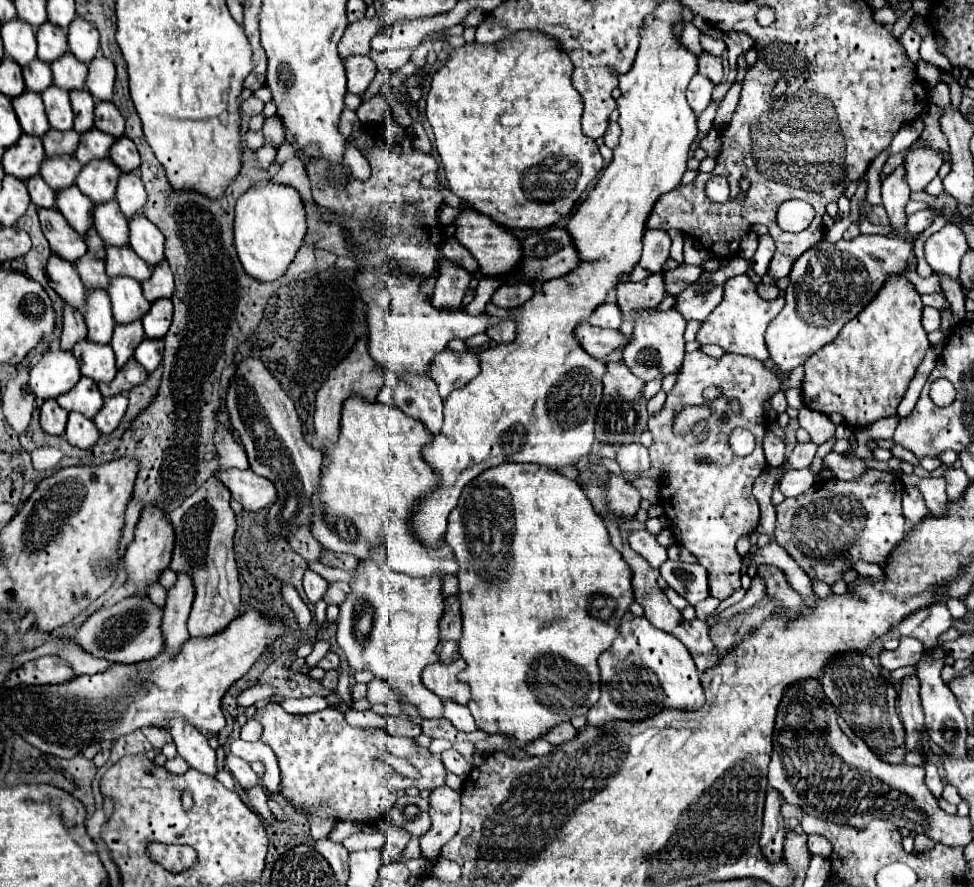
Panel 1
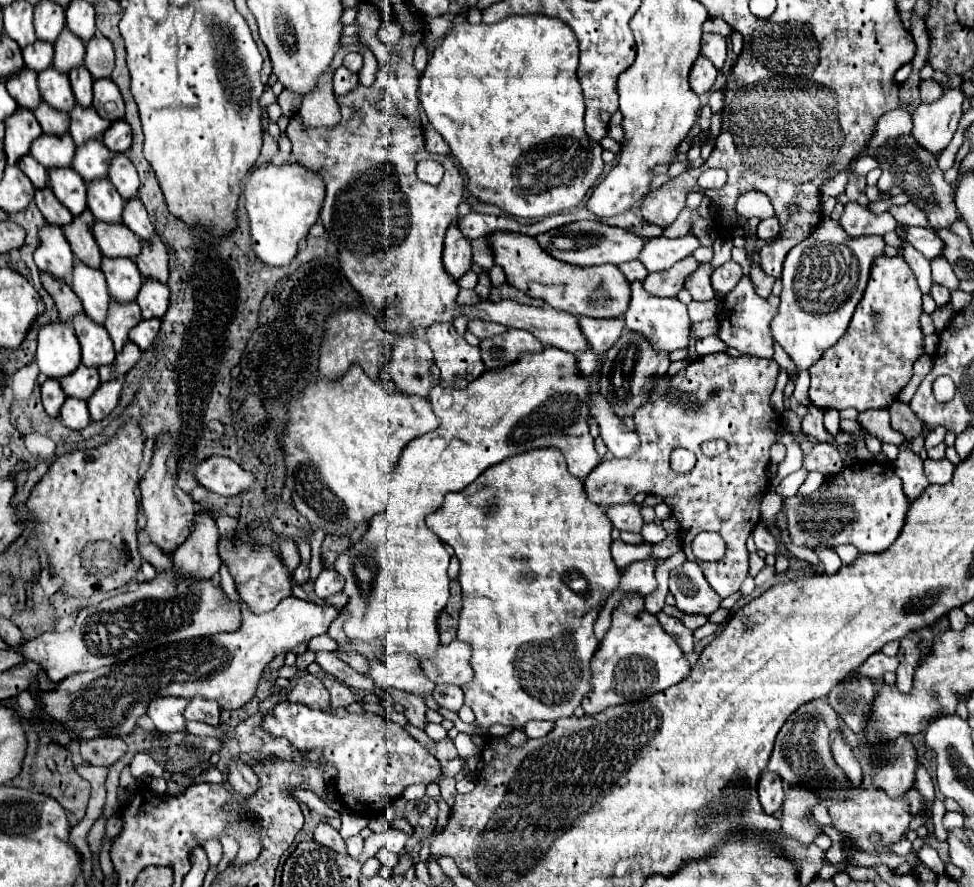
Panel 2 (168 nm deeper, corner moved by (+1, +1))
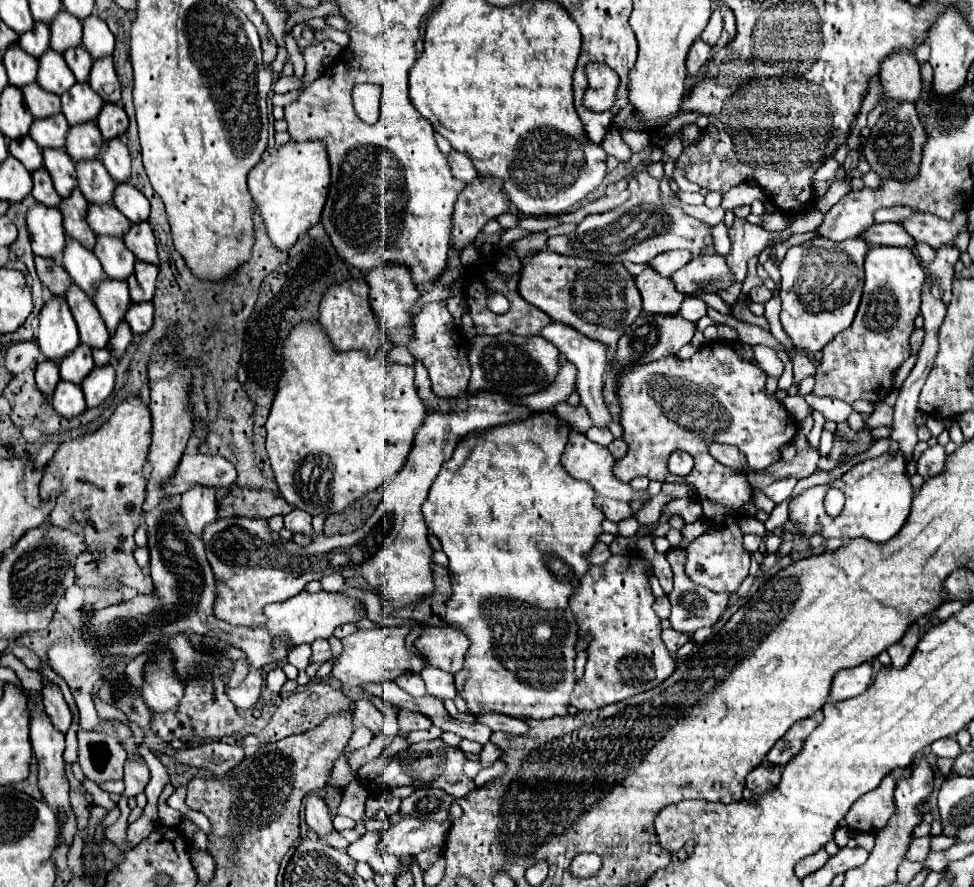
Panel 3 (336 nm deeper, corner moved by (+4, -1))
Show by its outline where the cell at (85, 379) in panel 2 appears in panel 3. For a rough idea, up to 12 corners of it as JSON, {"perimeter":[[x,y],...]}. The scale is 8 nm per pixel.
{"perimeter":[[79,345],[61,363],[61,379],[81,385],[93,371],[91,349]]}

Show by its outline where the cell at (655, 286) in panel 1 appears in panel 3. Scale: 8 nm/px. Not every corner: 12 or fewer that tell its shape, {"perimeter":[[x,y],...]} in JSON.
{"perimeter":[[717,253],[671,277],[677,291],[715,293],[735,283]]}

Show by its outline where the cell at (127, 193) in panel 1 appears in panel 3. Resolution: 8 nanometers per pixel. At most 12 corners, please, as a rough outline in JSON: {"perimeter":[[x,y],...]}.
{"perimeter":[[121,139],[103,143],[101,161],[115,183],[131,179]]}

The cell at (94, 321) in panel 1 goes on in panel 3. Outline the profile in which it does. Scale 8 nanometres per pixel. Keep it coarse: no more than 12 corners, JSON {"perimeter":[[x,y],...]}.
{"perimeter":[[69,239],[63,267],[71,281],[95,297],[103,267],[81,243]]}

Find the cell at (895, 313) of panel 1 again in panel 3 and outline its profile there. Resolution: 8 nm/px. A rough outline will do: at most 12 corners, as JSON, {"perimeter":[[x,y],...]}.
{"perimeter":[[873,247],[845,333],[823,349],[817,397],[881,403],[911,355],[925,275]]}

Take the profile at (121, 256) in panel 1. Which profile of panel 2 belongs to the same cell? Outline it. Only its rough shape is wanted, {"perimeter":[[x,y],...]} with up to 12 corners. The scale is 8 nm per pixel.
{"perimeter":[[96,221],[92,233],[106,257],[136,259],[140,239],[122,223]]}

